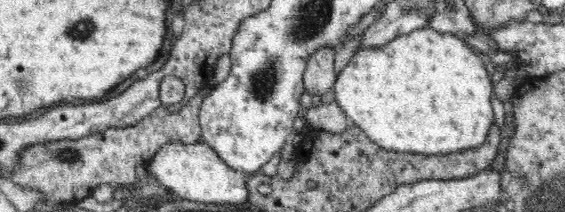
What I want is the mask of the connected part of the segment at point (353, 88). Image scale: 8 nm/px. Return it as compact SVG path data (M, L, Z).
M418 28L410 34L404 36L396 36L394 40L390 40L384 48L362 48L360 52L356 52L352 56L352 62L348 64L348 68L344 70L340 82L336 84L336 98L340 102L340 106L344 108L344 114L350 118L352 124L356 124L358 128L362 128L366 132L366 136L376 142L378 146L382 146L384 150L390 152L400 152L400 154L420 154L420 156L444 156L444 154L462 154L464 150L476 150L482 148L496 124L496 112L494 112L494 100L498 98L494 94L494 80L486 68L484 58L480 56L480 52L476 48L470 48L468 44L464 44L464 40L460 40L458 36L452 34L440 34L432 28Z

